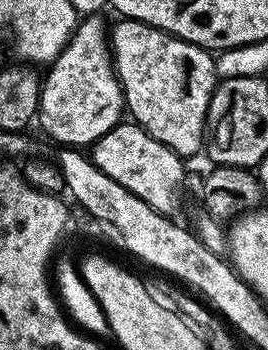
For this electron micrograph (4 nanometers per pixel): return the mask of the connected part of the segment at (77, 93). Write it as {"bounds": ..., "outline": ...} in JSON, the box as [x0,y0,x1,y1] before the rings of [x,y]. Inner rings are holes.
{"bounds":[37,16,124,147],"outline":[[[84,16],[61,55],[57,55],[57,59],[50,62],[48,69],[51,70],[47,77],[45,73],[42,78],[39,91],[37,125],[56,141],[56,146],[90,147],[101,140],[114,125],[124,120],[123,89],[119,85],[119,75],[115,72],[115,62],[111,59],[108,22],[103,22],[99,17]]]}

